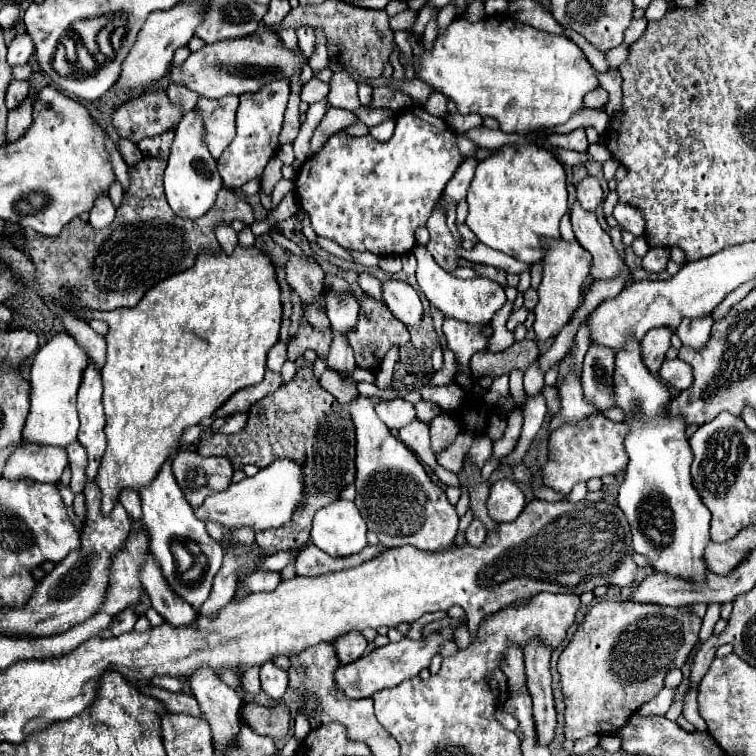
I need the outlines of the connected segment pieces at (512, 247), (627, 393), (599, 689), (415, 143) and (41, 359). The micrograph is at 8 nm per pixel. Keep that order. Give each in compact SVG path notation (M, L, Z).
M506 144L486 160L478 162L466 200L470 206L466 224L482 244L520 262L534 264L542 260L540 238L560 236L558 222L568 210L566 172L546 148L538 148L536 144Z
M628 340L626 348L616 352L614 402L626 412L630 432L624 438L628 468L618 490L618 506L632 528L632 542L638 554L652 560L654 570L672 576L702 580L706 576L704 548L710 542L710 510L692 484L690 464L694 460L686 434L686 418L668 412L674 398L670 388L654 376L642 356L640 340Z
M604 600L590 606L584 622L578 626L570 644L558 660L560 684L566 702L566 738L578 740L588 734L612 734L644 704L650 702L662 688L664 676L672 668L680 668L690 650L698 642L702 620L688 608L670 608L660 604L638 604L632 600Z
M410 106L410 108L406 108L406 112L402 112L396 118L394 136L388 142L378 142L370 134L360 136L360 138L354 138L354 136L348 136L346 132L338 132L338 134L330 136L328 142L324 144L324 148L302 164L302 168L298 172L298 178L296 178L296 182L298 182L296 194L298 194L298 202L300 202L302 210L306 210L310 214L312 228L314 228L314 232L318 236L330 238L330 240L338 242L342 248L350 248L350 250L358 250L358 252L372 252L376 256L402 256L402 254L408 254L414 248L414 232L416 232L416 228L426 224L426 220L430 218L430 212L432 212L434 202L440 198L446 182L452 178L452 174L456 172L456 168L460 166L462 160L464 160L464 156L456 150L456 146L454 146L454 134L448 128L448 124L442 118L428 114L422 106Z
M56 334L46 346L38 350L32 360L30 386L32 406L22 432L22 438L30 444L46 444L66 448L78 438L78 412L76 412L76 390L82 380L82 372L88 366L88 354L74 342L70 334Z

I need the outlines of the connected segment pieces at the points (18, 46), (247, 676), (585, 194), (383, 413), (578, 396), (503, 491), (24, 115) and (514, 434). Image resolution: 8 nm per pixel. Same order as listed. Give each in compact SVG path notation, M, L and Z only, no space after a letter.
M22 34L22 36L16 36L10 46L8 46L8 64L14 68L14 66L24 66L28 62L28 58L32 56L34 52L34 42L28 34Z
M250 666L250 668L244 672L242 684L244 684L244 690L246 690L250 696L256 696L256 694L260 692L260 680L258 680L258 672L260 672L260 666Z
M588 176L582 182L578 182L576 192L578 192L578 202L582 204L584 210L596 210L602 204L604 198L602 188L594 176Z
M402 398L384 400L376 404L376 414L390 430L398 432L402 426L406 426L414 418L414 406Z
M574 368L562 378L558 386L558 396L560 396L560 410L550 420L550 430L560 428L562 424L580 424L590 416L598 414L598 408L594 408L594 404L586 400L580 384L580 372Z
M498 480L490 488L490 496L486 502L488 514L494 522L512 522L524 510L524 494L512 480Z
M30 86L30 94L26 96L26 100L8 112L8 126L6 126L6 140L12 142L12 140L18 140L26 130L28 126L32 124L32 102L34 102L34 94L36 90Z
M520 410L512 411L507 419L507 428L504 435L498 439L500 441L493 442L492 456L496 459L501 459L511 453L516 442L520 437L522 425L523 425L523 414Z

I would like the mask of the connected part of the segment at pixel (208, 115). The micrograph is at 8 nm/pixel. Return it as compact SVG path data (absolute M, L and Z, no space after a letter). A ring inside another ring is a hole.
M224 96L218 100L200 98L198 110L204 116L206 126L206 146L214 158L218 158L234 140L234 116L238 108L238 96Z

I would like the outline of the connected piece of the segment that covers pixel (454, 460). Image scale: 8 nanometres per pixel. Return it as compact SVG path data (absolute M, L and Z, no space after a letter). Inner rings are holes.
M464 432L458 434L456 442L454 442L450 448L446 448L442 454L436 456L437 463L442 464L442 466L444 466L446 470L450 470L450 472L460 472L460 470L462 470L462 458L464 458L464 454L466 454L468 448L470 448L472 438L474 438L474 436L470 436L470 434L464 436Z

